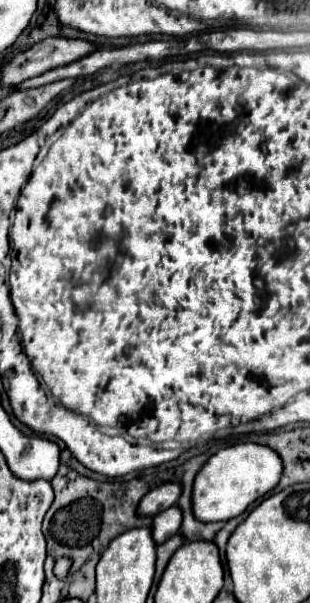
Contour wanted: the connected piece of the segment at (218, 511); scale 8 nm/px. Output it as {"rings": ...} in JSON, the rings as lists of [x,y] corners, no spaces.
{"rings":[[[237,444],[213,454],[195,478],[193,512],[201,522],[225,522],[247,510],[249,504],[271,492],[283,476],[281,456],[269,446]]]}

